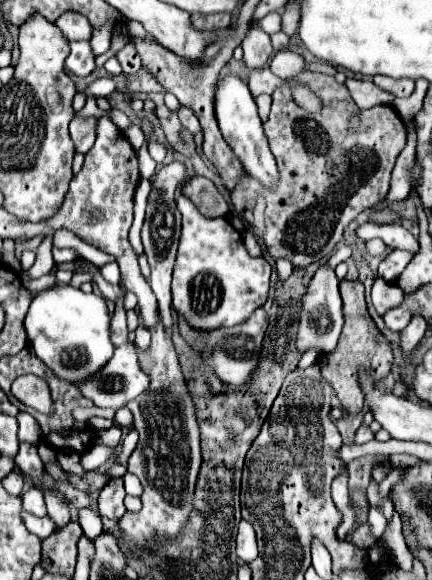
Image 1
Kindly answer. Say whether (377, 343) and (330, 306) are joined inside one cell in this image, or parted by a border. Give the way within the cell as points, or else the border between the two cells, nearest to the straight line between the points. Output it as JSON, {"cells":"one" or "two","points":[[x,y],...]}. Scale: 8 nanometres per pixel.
{"cells":"two","points":[[320,355],[325,355],[334,350],[343,329],[344,318],[339,288],[340,282]]}

